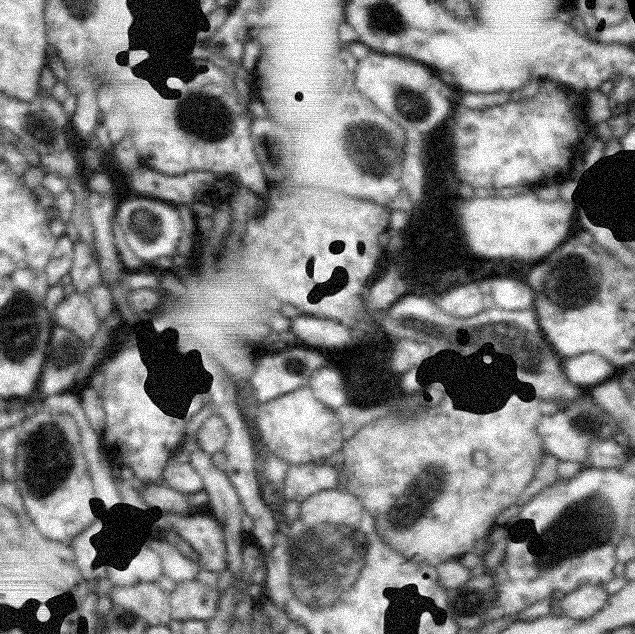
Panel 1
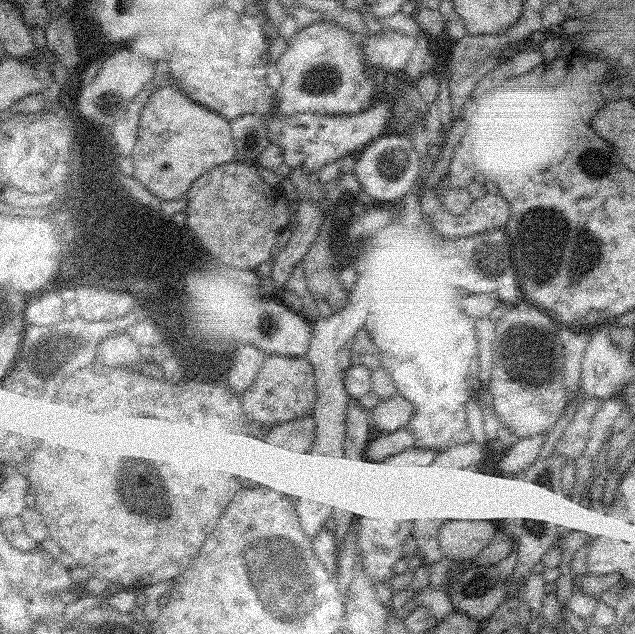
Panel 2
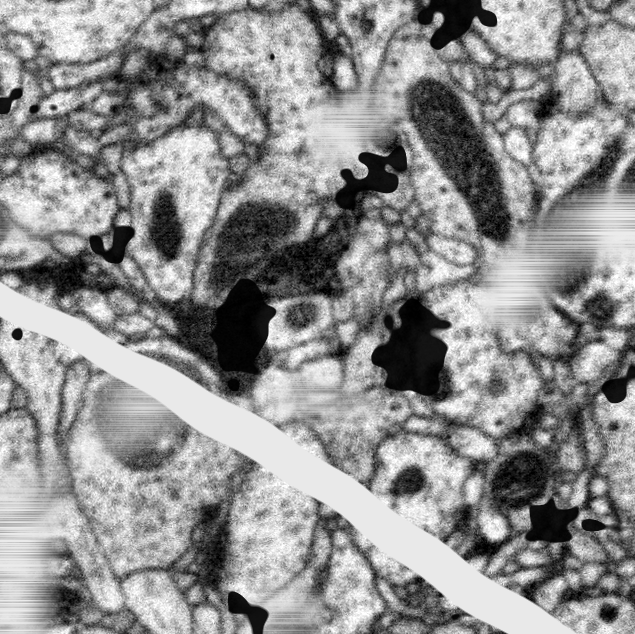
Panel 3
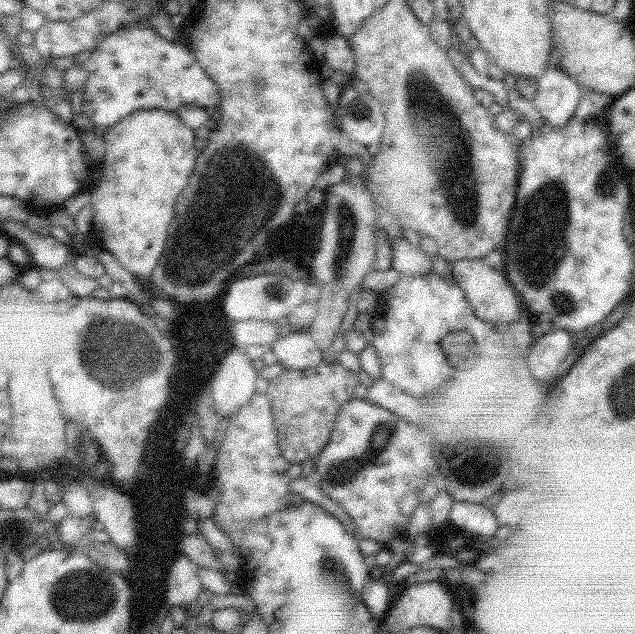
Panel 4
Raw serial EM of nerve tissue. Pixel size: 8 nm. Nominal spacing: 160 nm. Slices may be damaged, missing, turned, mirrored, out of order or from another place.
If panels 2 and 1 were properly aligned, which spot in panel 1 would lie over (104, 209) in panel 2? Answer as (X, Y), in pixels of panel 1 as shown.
(441, 213)

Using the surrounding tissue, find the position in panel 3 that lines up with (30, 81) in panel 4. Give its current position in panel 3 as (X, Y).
(50, 118)

